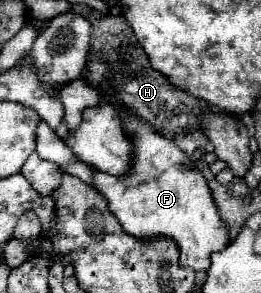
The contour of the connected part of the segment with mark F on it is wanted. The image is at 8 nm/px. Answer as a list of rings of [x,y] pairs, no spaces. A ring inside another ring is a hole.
[[[125,112],[121,118],[133,138],[133,148],[137,150],[133,168],[125,178],[95,172],[95,188],[109,200],[111,214],[121,222],[129,236],[173,238],[179,246],[179,264],[197,272],[207,272],[211,254],[223,250],[229,244],[229,230],[217,214],[207,180],[203,178],[201,170],[193,168],[191,160],[183,150],[177,148],[173,140],[157,134],[147,122],[131,112]]]

